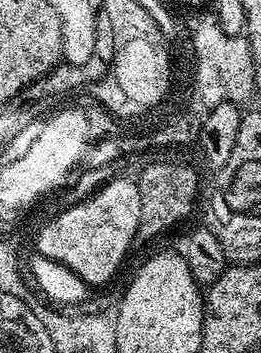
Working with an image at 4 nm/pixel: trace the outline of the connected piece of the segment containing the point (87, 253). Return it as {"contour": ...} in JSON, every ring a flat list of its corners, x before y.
{"contour":[[135,178,109,180,99,190,81,203,68,207,70,214,64,215,57,223,44,223,36,243,39,254,60,262,82,279,87,285,104,283,116,275,124,254,136,243,139,213,139,185]]}

